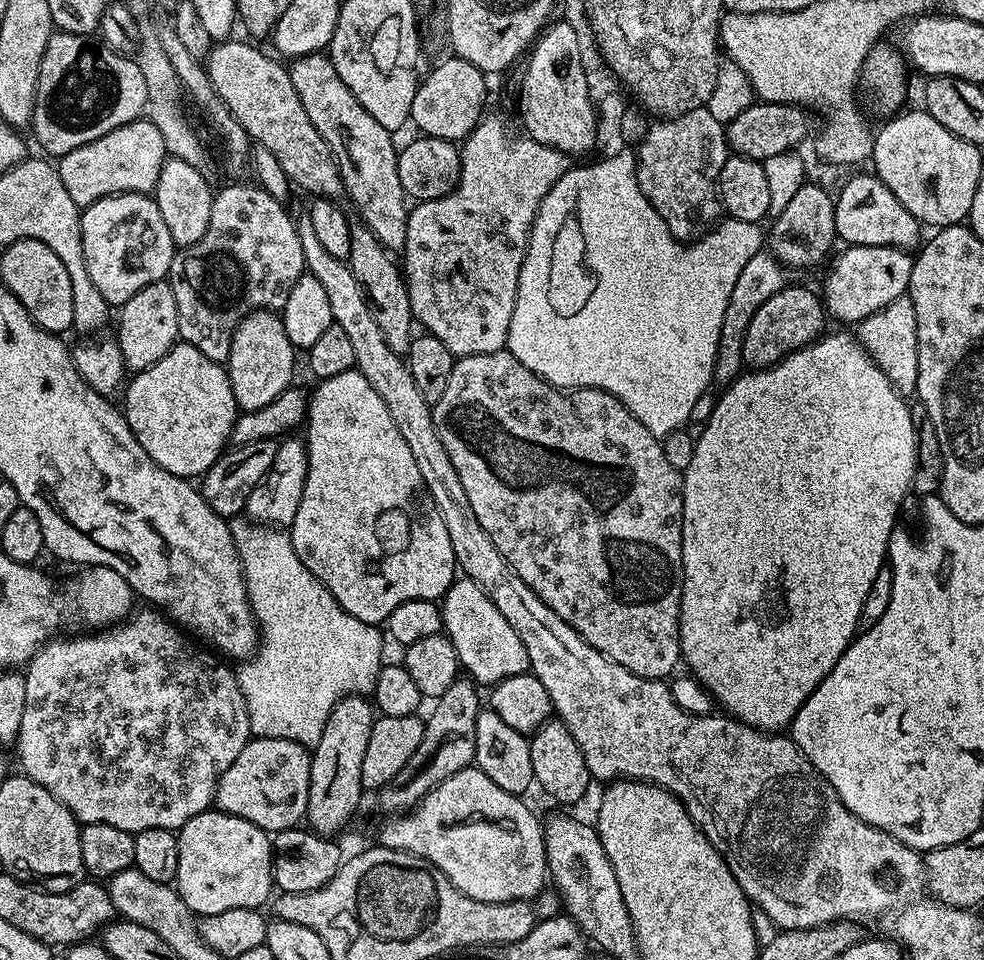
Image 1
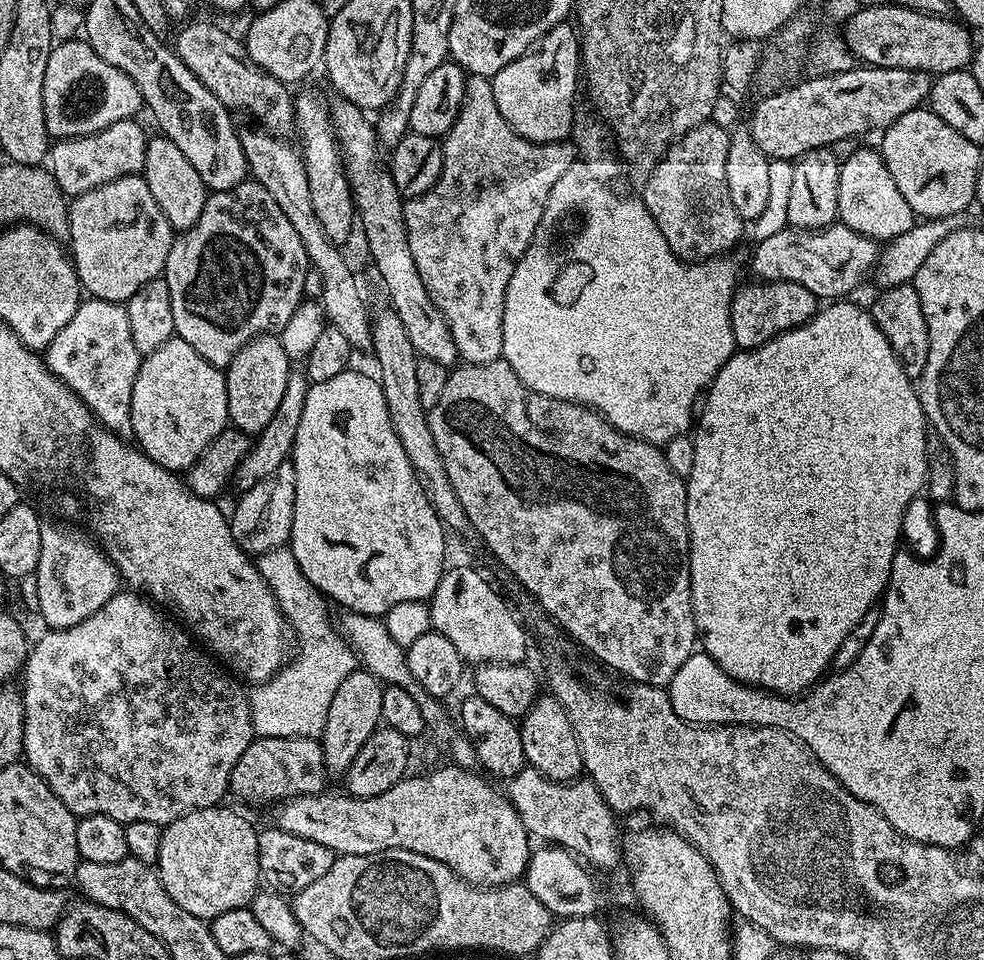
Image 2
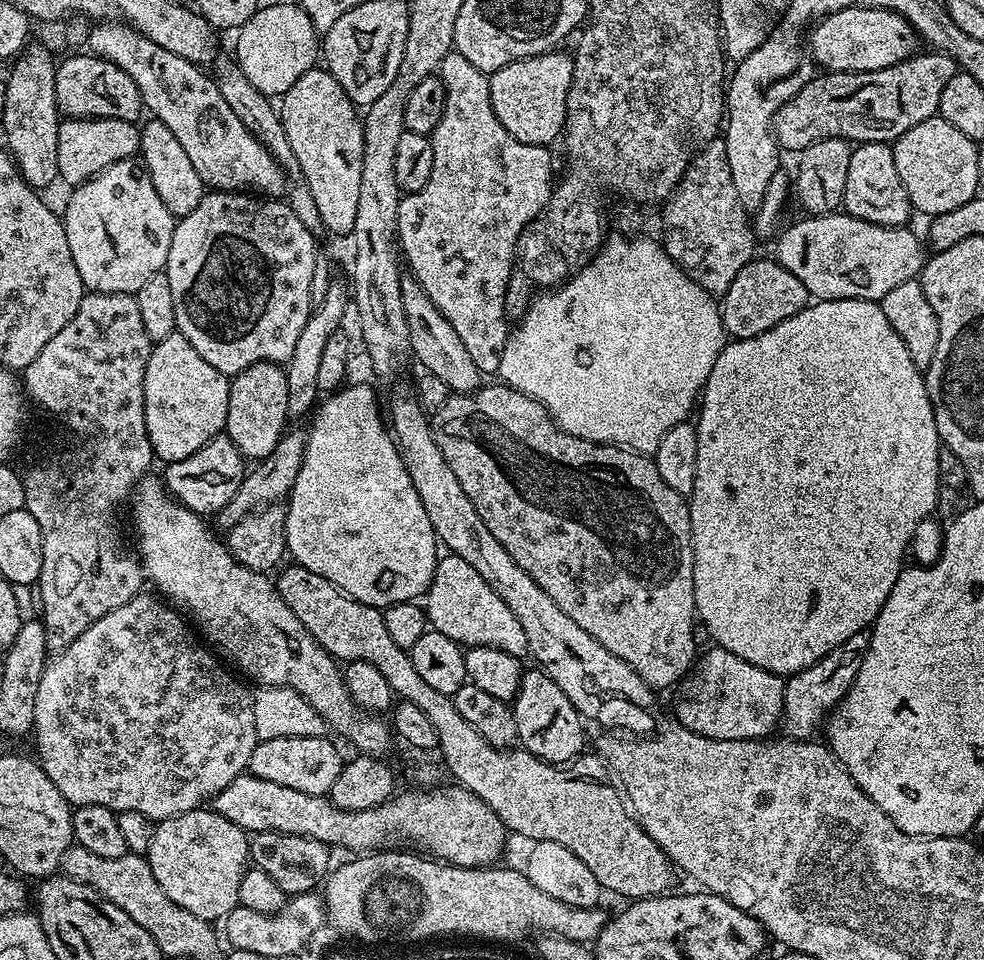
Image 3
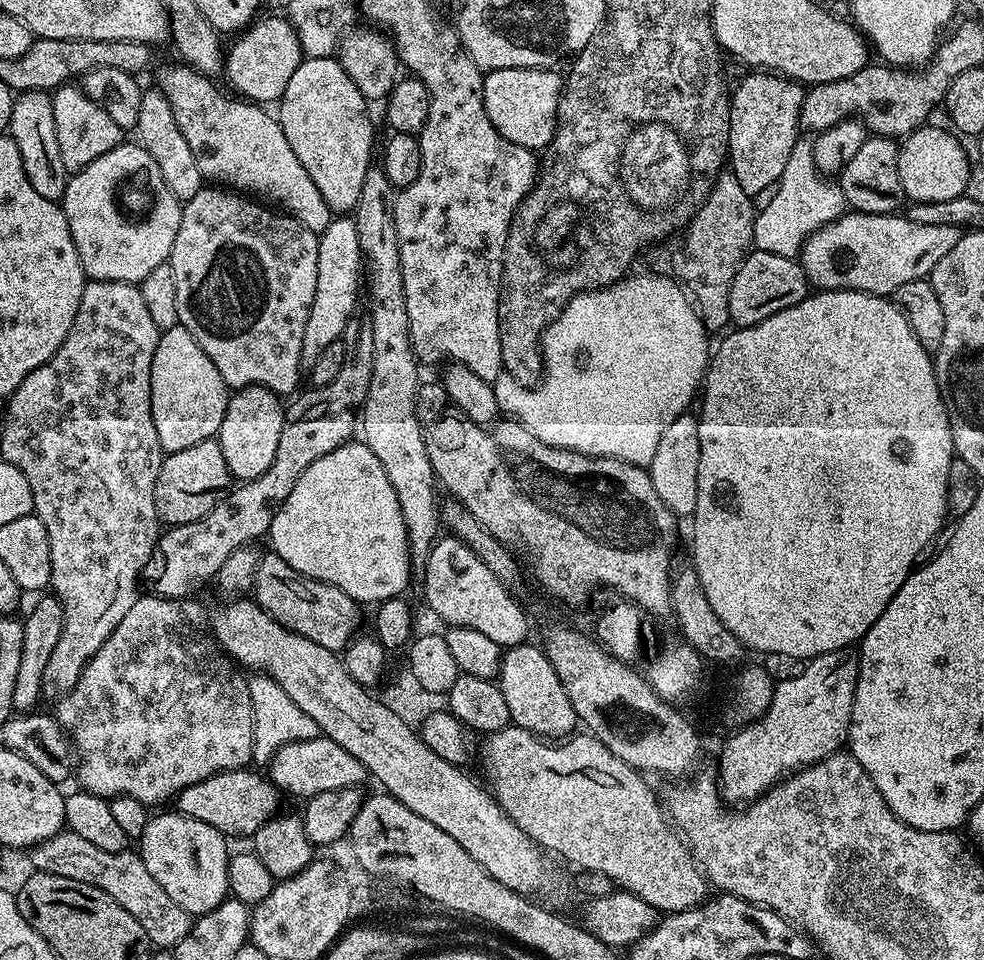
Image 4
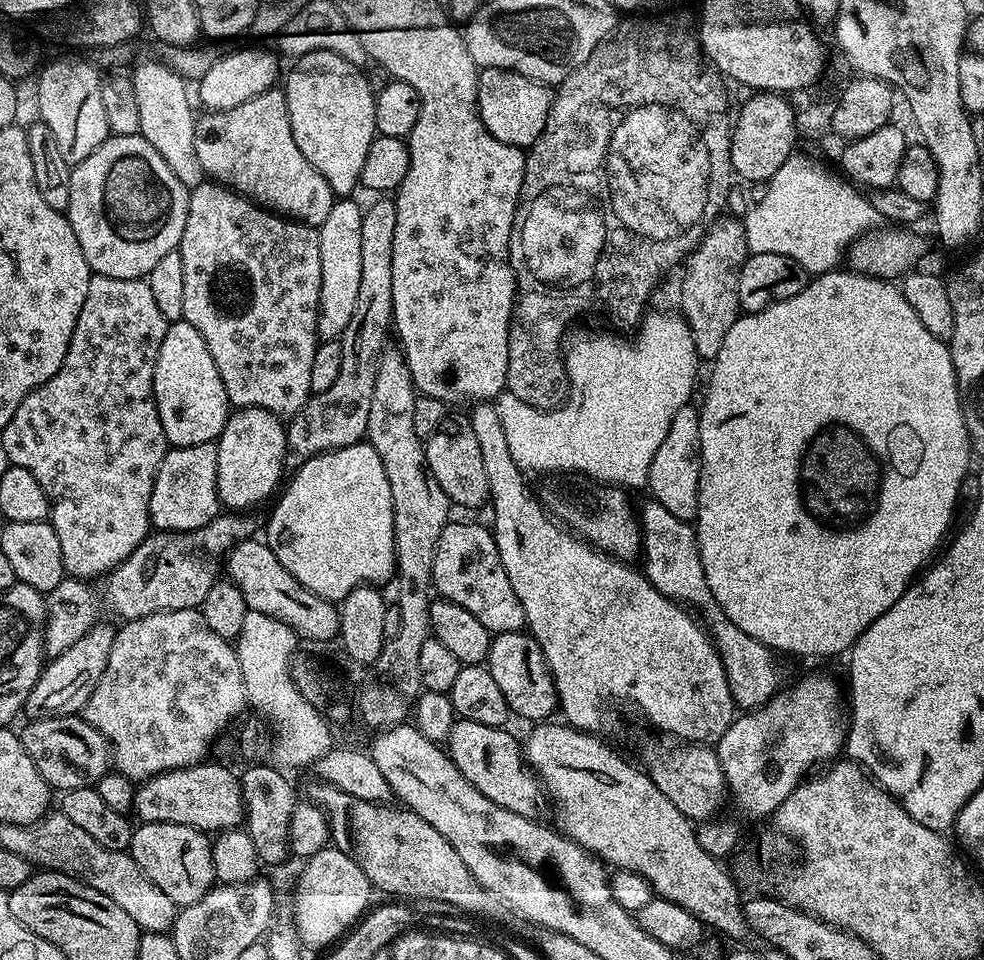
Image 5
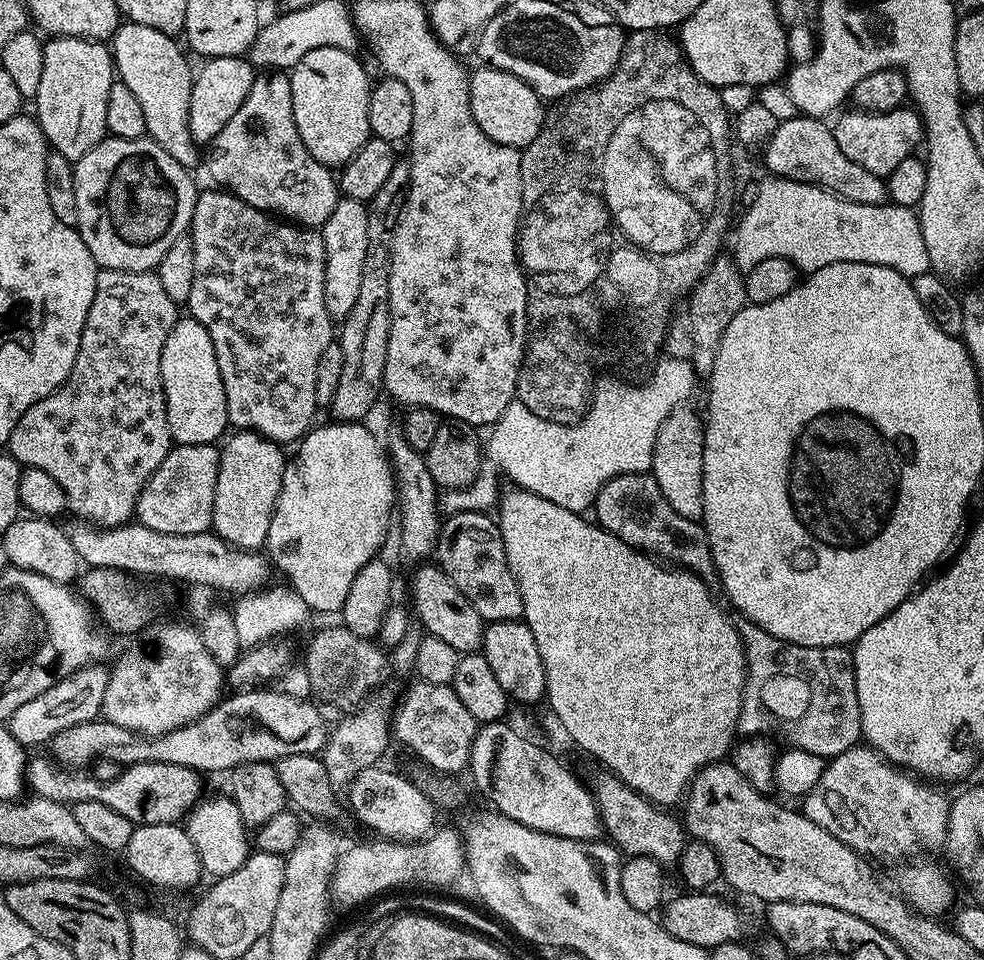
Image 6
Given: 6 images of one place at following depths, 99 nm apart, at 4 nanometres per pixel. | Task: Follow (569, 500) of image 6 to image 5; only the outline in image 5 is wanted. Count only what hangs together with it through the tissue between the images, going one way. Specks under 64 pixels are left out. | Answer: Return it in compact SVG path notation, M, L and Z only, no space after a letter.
M649 311L635 329L636 341L633 344L628 340L623 340L620 337L623 335L617 334L612 330L607 331L596 332L593 336L588 332L584 332L569 348L567 345L564 352L564 371L568 374L569 393L567 401L561 404L560 407L537 411L537 409L530 407L526 402L514 398L514 394L507 390L501 392L495 401L498 414L502 418L502 430L506 430L506 446L510 446L510 454L521 470L527 470L529 473L531 473L530 471L581 472L582 475L589 476L587 478L589 481L609 486L619 486L625 490L633 490L632 488L643 489L647 485L648 475L650 474L650 462L654 462L654 454L658 454L658 446L662 446L662 438L666 438L666 434L670 430L670 422L674 422L674 414L678 414L678 410L685 408L691 401L688 399L691 398L692 387L696 384L696 367L701 367L702 361L696 354L694 338L688 323L679 315L668 317L662 312Z

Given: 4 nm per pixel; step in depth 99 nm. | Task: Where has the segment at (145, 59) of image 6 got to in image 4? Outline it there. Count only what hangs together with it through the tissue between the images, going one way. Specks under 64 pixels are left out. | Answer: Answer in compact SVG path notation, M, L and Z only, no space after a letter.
M158 90L144 92L142 107L138 109L138 122L134 129L135 139L141 148L158 162L158 170L162 170L162 179L166 186L180 200L186 201L194 198L200 188L205 187L204 175L198 170L198 162L194 162L194 154L186 138L182 138L182 130L178 130L178 122L174 122L174 110L170 102Z

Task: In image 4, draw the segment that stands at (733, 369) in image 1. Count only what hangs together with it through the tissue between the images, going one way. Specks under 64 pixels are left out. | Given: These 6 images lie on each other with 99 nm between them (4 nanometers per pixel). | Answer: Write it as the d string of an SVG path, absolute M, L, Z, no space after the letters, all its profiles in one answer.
M855 210L845 211L844 215L840 216L839 219L834 222L830 222L826 226L822 226L817 230L813 236L805 242L803 248L800 250L798 257L800 265L804 267L805 274L808 275L809 285L813 289L823 290L825 292L833 292L841 288L842 290L854 290L855 292L869 292L875 296L882 296L885 298L891 297L898 290L898 286L902 286L906 282L914 282L915 280L923 280L931 277L934 266L938 266L938 262L942 262L942 257L945 254L950 254L950 249L953 246L958 246L962 235L962 228L958 225L950 226L936 226L927 225L921 222L914 222L908 220L907 215L904 214L893 214L887 212L886 214L870 214L869 212L858 212Z

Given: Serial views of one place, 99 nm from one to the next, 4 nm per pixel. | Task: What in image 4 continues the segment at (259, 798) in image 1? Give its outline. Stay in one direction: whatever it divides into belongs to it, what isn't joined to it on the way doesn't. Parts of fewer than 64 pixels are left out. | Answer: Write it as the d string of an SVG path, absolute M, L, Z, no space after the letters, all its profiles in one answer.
M321 734L302 742L290 742L278 749L267 765L266 776L281 793L289 792L292 796L307 798L314 794L322 794L322 790L355 788L363 785L366 770L362 762L354 758L354 754L346 754L346 750L338 746L338 742Z

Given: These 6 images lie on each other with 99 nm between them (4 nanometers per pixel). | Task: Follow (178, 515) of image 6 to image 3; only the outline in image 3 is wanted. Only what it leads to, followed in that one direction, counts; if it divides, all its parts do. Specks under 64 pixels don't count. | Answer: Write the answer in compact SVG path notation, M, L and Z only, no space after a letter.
M227 434L210 438L202 450L194 450L190 458L182 458L178 462L167 465L162 472L164 487L168 493L182 506L194 510L205 518L215 517L216 513L226 506L238 494L238 486L242 486L246 475L245 456L234 446L234 442Z

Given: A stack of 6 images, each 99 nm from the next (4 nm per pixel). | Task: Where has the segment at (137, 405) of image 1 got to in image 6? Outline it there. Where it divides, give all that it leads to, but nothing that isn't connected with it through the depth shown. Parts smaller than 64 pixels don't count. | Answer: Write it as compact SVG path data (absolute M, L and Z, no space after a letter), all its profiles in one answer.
M190 314L177 319L162 346L162 386L170 434L177 445L216 444L229 431L226 390L222 386L214 342L210 342L206 326Z

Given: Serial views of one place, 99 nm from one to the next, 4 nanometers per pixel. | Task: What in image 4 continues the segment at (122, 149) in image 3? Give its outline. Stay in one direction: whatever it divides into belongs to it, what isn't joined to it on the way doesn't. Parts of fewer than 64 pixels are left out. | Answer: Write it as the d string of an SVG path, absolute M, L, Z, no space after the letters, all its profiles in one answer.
M69 82L51 93L54 106L54 130L58 130L58 150L62 150L62 163L68 173L80 172L94 158L102 158L110 150L122 143L122 130L98 102L84 93L83 87Z

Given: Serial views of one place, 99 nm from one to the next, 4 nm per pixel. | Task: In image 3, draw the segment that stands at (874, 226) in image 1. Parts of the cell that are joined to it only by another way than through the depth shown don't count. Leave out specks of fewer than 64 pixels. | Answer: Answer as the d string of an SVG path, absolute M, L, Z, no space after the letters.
M856 144L852 149L850 170L846 170L846 190L844 191L843 211L854 218L874 222L887 228L902 228L914 216L906 186L898 178L898 166L894 166L892 144Z

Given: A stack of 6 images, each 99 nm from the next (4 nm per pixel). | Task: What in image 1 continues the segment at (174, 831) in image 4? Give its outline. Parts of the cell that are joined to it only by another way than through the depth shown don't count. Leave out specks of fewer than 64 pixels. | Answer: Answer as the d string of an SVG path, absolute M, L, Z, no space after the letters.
M209 810L183 824L178 829L176 842L178 860L174 887L197 917L222 914L222 910L259 909L269 903L274 892L272 841L269 833L254 826L254 822Z

